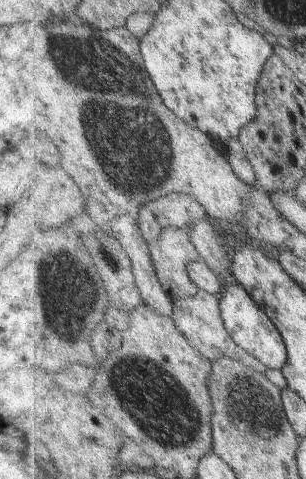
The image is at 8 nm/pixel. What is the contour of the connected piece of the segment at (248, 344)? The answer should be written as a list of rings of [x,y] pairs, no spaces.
[[[227,283],[219,295],[221,312],[225,326],[235,342],[250,355],[259,359],[269,369],[279,369],[287,364],[288,348],[281,331],[264,308],[249,294],[241,284]]]

